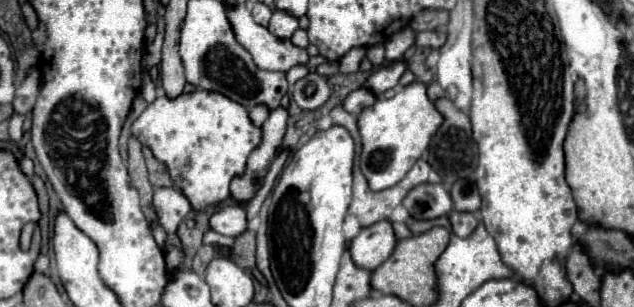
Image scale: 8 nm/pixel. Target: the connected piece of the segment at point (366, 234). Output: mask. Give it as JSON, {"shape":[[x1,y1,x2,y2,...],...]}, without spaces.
{"shape":[[381,220,379,224,371,224,363,228,351,240,351,256,355,264,367,270,375,270,391,252,395,250,397,238,389,220]]}

